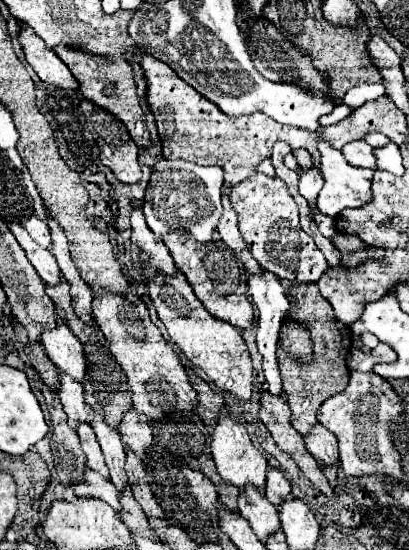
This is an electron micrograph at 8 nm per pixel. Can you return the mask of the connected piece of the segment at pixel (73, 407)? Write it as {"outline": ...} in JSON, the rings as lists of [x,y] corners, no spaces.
{"outline":[[[57,371],[59,377],[59,397],[63,403],[63,409],[67,413],[67,421],[73,429],[77,429],[79,421],[87,421],[89,409],[83,401],[83,385],[71,377],[67,377],[67,373]]]}

